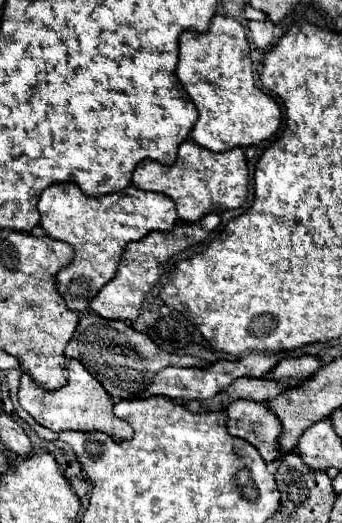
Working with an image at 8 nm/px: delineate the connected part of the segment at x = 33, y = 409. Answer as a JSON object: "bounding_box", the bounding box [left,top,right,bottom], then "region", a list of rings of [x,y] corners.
{"bounding_box":[19,360,133,442],"region":[[[69,360],[69,382],[55,392],[41,388],[39,384],[33,382],[33,378],[29,374],[23,374],[21,386],[19,386],[19,404],[41,426],[51,428],[55,432],[61,432],[61,430],[79,430],[79,432],[99,430],[99,432],[109,434],[115,442],[123,442],[123,440],[129,440],[133,436],[133,428],[129,428],[129,424],[125,420],[117,418],[111,412],[113,410],[111,396],[105,392],[105,388],[99,384],[99,380],[95,380],[85,370],[85,366],[81,366],[77,360]]]}

